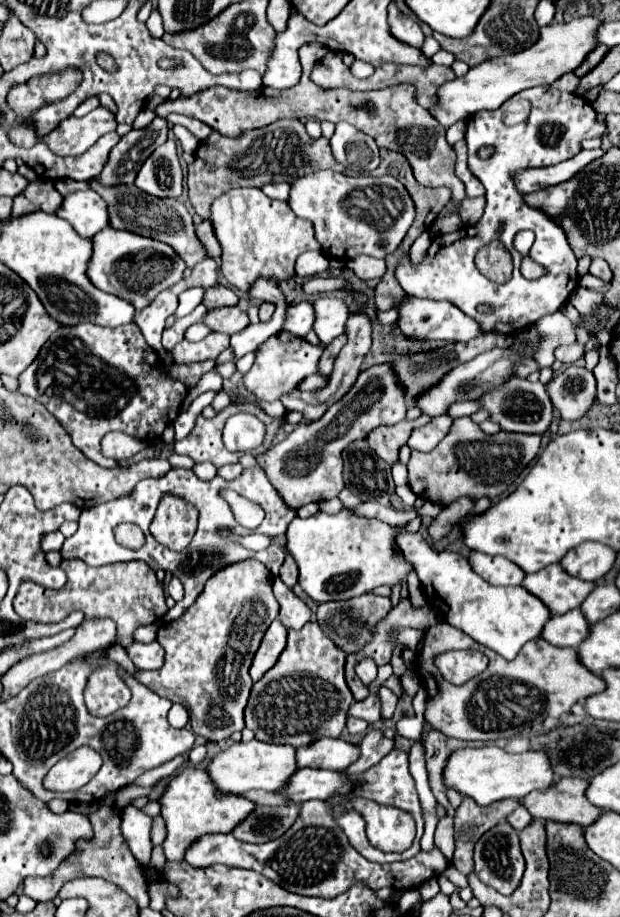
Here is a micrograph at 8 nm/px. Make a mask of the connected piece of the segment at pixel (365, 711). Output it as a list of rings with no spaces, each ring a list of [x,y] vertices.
[[[368,695],[364,701],[352,703],[348,715],[364,719],[368,723],[380,721],[380,699],[378,699],[378,695]]]

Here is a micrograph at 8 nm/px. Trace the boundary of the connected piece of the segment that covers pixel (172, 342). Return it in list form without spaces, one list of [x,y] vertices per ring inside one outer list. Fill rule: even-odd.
[[[201,303],[190,314],[176,320],[171,328],[165,329],[162,333],[162,345],[167,351],[171,351],[178,343],[184,340],[186,329],[198,322],[202,322],[202,313],[206,313],[206,307]]]

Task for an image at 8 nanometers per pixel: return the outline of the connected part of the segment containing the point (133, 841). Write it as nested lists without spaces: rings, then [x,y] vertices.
[[[130,805],[123,810],[122,820],[121,831],[124,839],[128,841],[128,847],[132,849],[134,857],[142,863],[141,866],[151,883],[159,877],[158,873],[151,869],[148,863],[150,861],[150,851],[152,851],[152,843],[150,843],[150,823],[152,823],[152,817]]]

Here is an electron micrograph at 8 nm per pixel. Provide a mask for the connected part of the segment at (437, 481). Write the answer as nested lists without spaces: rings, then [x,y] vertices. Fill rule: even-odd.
[[[470,417],[454,419],[448,435],[430,451],[412,451],[408,461],[408,485],[410,489],[430,501],[452,503],[462,495],[480,499],[484,495],[496,499],[516,481],[522,469],[538,455],[540,435],[524,433],[498,433],[486,435]]]

